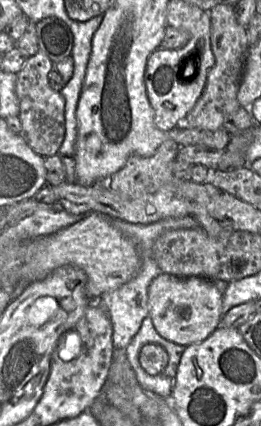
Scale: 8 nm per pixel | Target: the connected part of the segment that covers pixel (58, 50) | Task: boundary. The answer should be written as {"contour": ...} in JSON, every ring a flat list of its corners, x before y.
{"contour":[[46,17,36,22,39,52,53,63,71,54,73,34,69,26,57,17]]}

